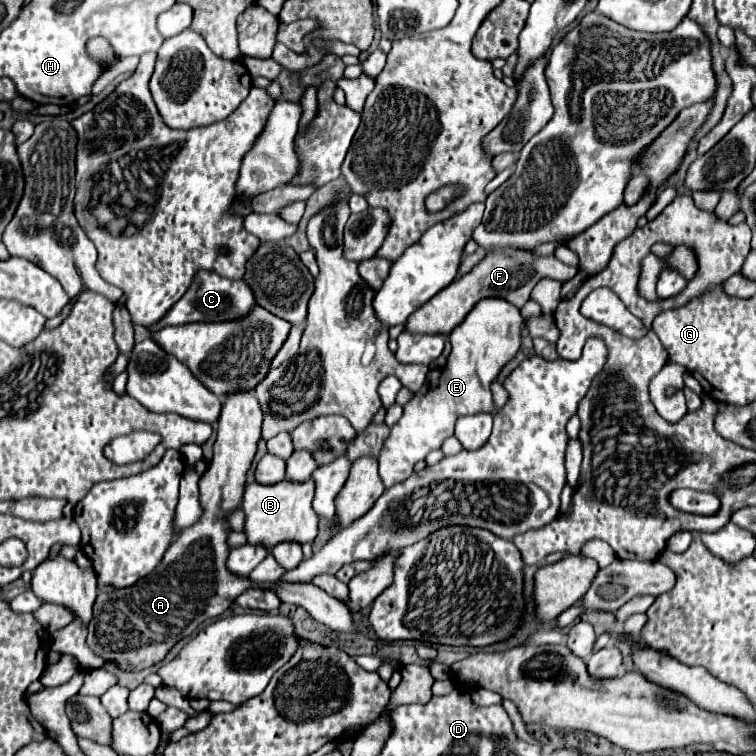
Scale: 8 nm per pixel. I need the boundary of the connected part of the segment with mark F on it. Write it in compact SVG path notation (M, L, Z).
M488 249L486 257L464 277L452 281L452 285L444 287L436 297L432 297L432 301L428 301L428 305L422 305L416 313L412 313L412 317L408 317L406 321L406 331L410 333L442 333L448 335L456 325L460 325L464 321L464 317L474 309L474 305L480 299L486 297L498 297L504 299L512 305L516 305L518 309L522 309L526 305L526 301L530 299L530 293L534 289L534 285L540 279L572 279L576 275L576 267L564 265L562 261L558 261L554 255L534 255L534 251L526 251L526 249Z

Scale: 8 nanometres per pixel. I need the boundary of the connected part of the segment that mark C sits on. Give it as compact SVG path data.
M202 269L196 273L196 277L192 279L192 285L180 297L180 301L176 301L176 305L172 305L172 309L166 313L166 317L162 317L156 323L156 331L160 331L162 327L168 327L168 325L184 325L184 323L196 323L196 321L226 321L232 317L236 319L236 317L246 315L254 303L256 301L254 301L252 289L248 287L248 283L244 279L232 281L218 273Z

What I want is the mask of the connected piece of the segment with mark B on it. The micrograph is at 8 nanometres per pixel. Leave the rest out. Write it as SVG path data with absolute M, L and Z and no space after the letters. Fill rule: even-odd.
M314 479L296 483L296 481L280 481L274 485L252 483L246 485L242 511L246 513L246 539L248 543L264 543L268 549L282 541L308 543L318 535L318 515L312 509L314 499Z

